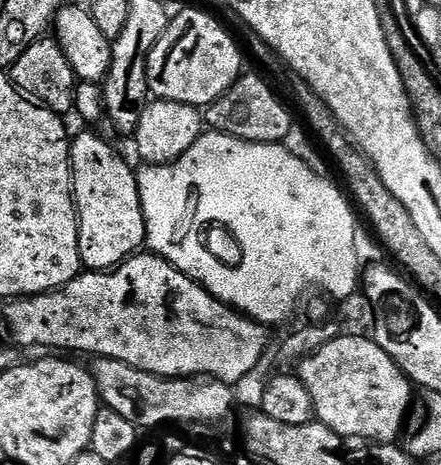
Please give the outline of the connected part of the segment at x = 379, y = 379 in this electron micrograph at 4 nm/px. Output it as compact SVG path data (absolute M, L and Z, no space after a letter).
M344 336L333 340L298 363L297 378L311 397L314 417L344 440L351 438L376 438L379 444L387 444L395 437L403 424L403 416L411 404L412 383L399 370L395 362L381 350L370 337Z

